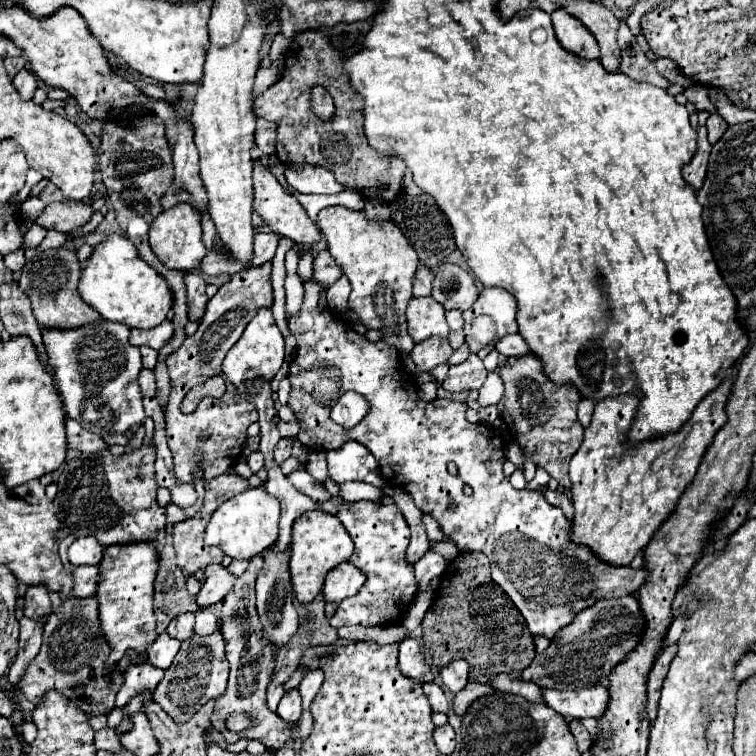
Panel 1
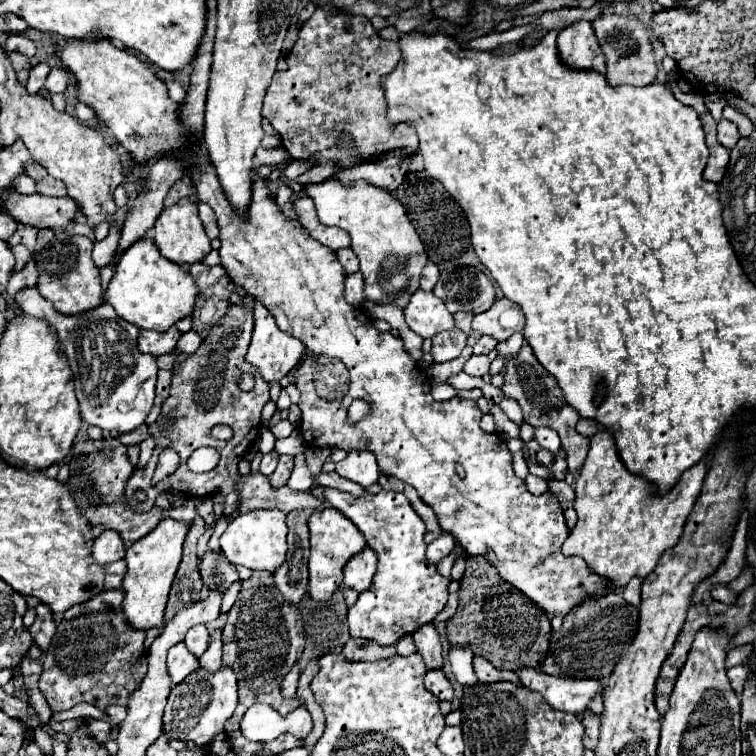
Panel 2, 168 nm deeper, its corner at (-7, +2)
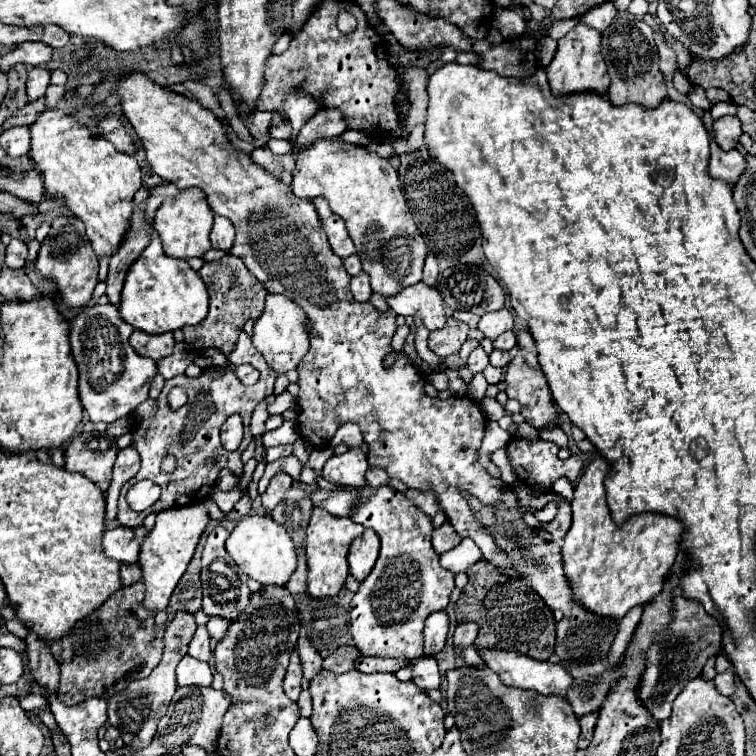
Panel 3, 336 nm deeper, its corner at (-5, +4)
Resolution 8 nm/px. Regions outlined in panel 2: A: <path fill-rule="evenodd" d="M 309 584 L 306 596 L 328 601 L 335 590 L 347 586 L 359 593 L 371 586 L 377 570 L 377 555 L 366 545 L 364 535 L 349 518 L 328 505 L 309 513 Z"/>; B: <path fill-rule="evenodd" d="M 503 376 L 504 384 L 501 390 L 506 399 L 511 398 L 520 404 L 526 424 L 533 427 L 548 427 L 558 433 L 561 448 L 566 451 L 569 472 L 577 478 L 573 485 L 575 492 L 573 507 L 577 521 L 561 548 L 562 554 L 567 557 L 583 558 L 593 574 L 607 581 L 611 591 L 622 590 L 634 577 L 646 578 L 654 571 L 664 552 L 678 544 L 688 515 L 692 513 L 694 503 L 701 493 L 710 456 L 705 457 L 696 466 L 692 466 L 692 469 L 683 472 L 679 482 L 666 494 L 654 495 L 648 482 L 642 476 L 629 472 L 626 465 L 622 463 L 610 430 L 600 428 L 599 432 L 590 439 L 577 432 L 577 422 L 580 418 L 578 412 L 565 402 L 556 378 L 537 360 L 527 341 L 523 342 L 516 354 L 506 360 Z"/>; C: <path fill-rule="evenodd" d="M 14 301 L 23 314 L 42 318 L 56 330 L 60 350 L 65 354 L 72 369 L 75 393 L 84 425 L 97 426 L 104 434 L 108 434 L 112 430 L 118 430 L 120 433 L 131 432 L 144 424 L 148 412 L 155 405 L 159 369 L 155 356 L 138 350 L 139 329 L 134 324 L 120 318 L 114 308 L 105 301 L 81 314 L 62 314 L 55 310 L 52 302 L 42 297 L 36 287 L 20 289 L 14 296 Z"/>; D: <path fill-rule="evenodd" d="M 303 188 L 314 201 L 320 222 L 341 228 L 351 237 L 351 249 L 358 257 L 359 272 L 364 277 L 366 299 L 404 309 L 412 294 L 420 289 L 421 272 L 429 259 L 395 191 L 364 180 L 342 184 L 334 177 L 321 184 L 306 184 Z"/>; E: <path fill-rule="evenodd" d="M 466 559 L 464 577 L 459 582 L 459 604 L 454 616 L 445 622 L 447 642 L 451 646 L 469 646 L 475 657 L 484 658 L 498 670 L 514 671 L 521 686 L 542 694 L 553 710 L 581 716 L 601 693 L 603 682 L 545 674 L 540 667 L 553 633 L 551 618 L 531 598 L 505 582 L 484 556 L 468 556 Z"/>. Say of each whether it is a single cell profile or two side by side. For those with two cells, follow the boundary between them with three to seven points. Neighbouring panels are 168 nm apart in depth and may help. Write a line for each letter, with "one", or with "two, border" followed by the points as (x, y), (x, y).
A: two, border (366, 546), (343, 566), (342, 585)
B: two, border (590, 439), (583, 464), (578, 470), (576, 477)
C: one
D: one
E: two, border (539, 668), (525, 667), (512, 670)

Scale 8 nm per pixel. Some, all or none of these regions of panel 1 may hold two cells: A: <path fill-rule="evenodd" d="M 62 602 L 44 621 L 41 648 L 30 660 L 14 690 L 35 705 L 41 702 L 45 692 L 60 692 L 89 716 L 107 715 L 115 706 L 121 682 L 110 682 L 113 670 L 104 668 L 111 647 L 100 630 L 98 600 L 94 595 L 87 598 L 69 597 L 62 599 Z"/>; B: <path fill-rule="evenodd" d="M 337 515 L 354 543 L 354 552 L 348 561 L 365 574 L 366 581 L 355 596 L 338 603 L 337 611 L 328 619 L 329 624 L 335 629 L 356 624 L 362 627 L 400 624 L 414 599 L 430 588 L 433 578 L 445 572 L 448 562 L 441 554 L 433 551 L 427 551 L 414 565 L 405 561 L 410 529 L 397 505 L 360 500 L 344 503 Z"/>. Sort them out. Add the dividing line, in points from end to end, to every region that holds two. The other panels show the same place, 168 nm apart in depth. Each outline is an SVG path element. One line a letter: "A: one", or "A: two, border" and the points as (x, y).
A: one
B: two, border (413, 565), (412, 571), (415, 581), (413, 595), (415, 597)

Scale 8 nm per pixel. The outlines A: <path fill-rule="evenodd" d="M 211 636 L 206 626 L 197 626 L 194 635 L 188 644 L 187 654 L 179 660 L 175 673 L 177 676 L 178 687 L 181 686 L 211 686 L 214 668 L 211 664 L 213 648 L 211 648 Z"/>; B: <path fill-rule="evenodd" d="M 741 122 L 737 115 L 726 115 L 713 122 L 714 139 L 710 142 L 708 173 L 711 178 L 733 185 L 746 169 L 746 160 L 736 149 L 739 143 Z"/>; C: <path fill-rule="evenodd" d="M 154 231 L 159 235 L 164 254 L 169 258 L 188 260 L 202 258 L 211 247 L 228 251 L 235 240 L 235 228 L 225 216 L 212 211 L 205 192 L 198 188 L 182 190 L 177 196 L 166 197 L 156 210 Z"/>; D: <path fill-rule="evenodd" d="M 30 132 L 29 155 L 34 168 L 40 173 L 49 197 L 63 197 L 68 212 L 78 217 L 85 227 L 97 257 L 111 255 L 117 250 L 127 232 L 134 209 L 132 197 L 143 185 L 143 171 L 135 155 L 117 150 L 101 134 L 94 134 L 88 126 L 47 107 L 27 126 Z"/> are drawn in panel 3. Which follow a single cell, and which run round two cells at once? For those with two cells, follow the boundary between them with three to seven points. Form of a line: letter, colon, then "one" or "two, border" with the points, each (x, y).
A: two, border (187, 654), (196, 659), (210, 662)
B: two, border (714, 138), (714, 141), (725, 150), (735, 149)
C: two, border (215, 214), (208, 235), (211, 246)
D: one

